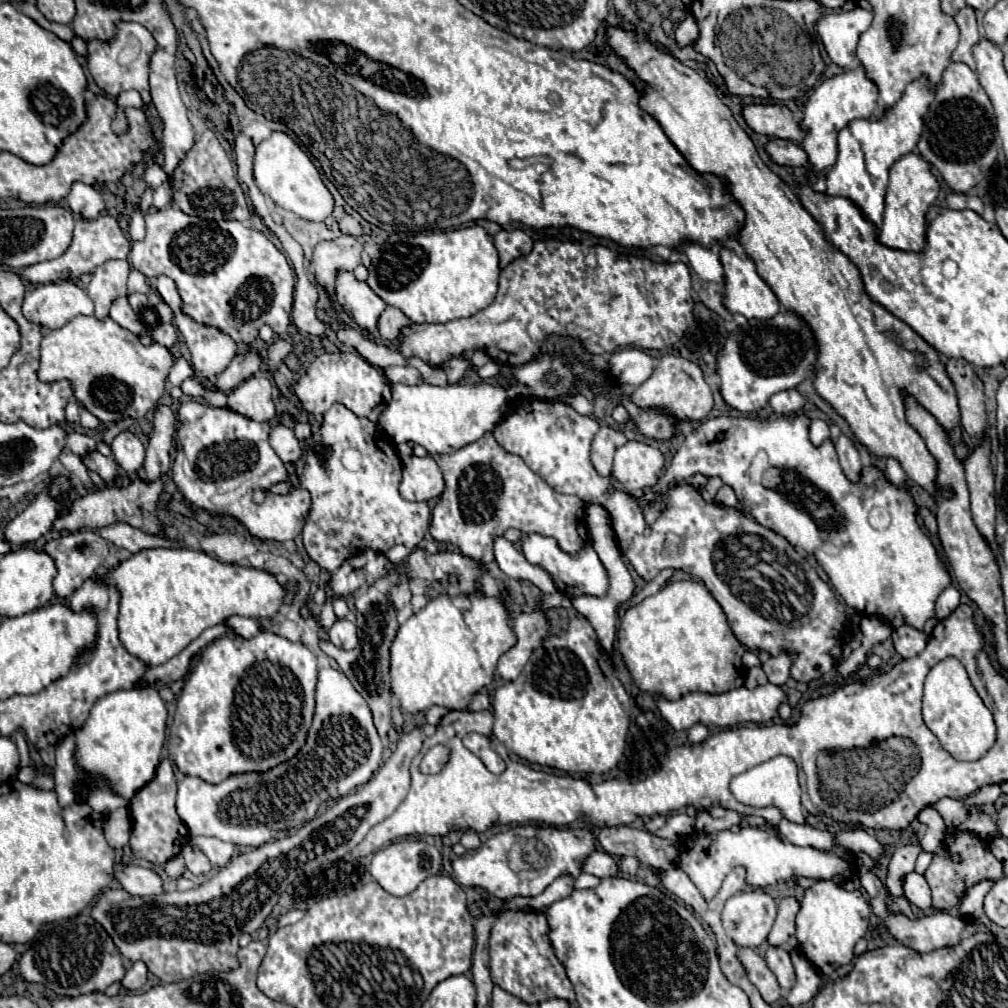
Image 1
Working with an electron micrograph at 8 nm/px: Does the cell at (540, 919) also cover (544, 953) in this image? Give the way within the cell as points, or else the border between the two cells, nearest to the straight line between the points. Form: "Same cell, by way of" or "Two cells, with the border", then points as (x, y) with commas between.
Same cell, by way of (539, 944)

